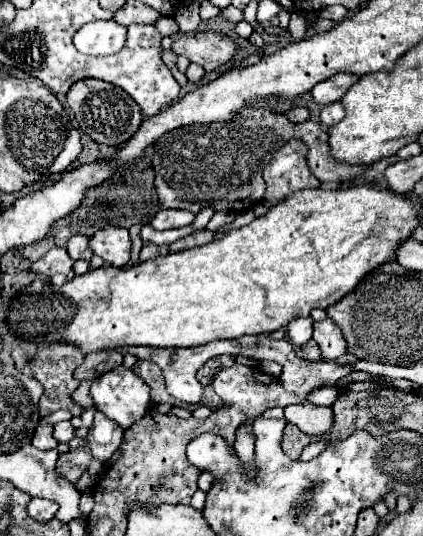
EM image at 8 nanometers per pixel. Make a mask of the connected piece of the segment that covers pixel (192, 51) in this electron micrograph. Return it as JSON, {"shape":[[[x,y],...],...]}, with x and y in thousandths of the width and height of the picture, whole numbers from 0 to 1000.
{"shape":[[[466,58],[416,71],[407,93],[421,104],[440,104],[449,116],[473,119],[487,134],[506,134],[558,104],[563,82],[530,63]]]}

